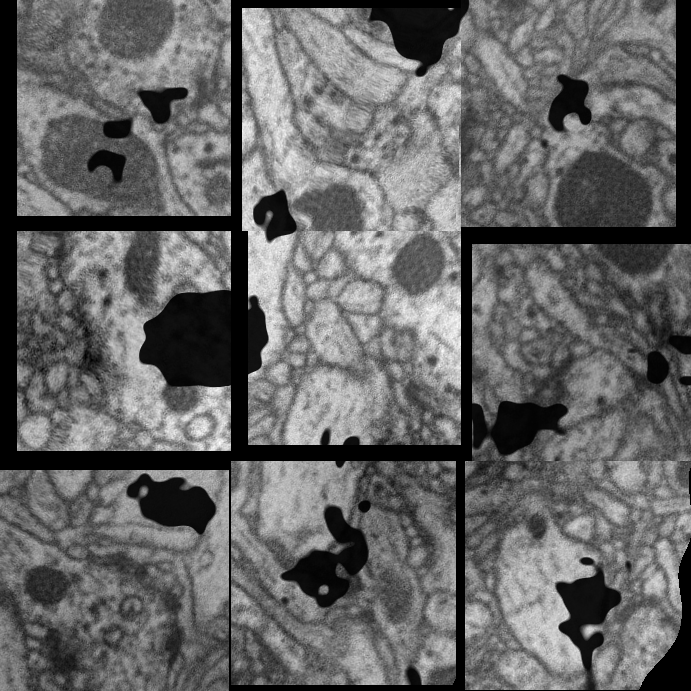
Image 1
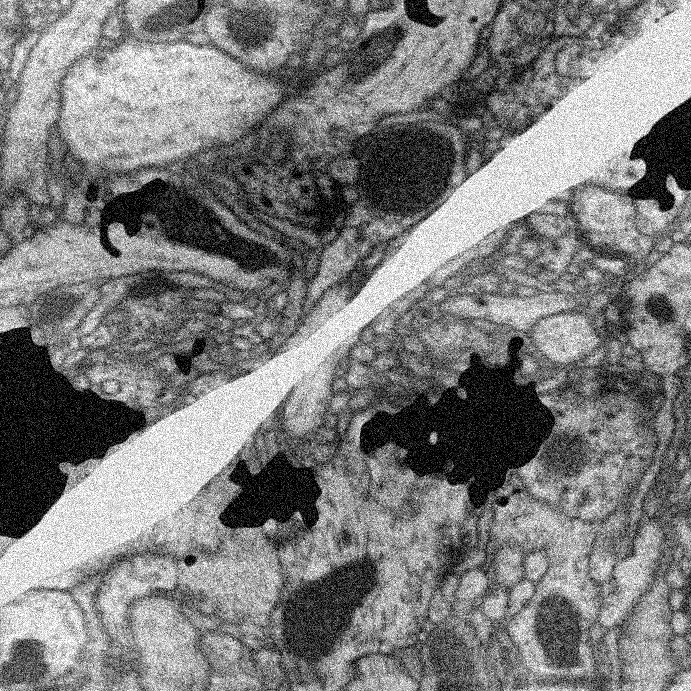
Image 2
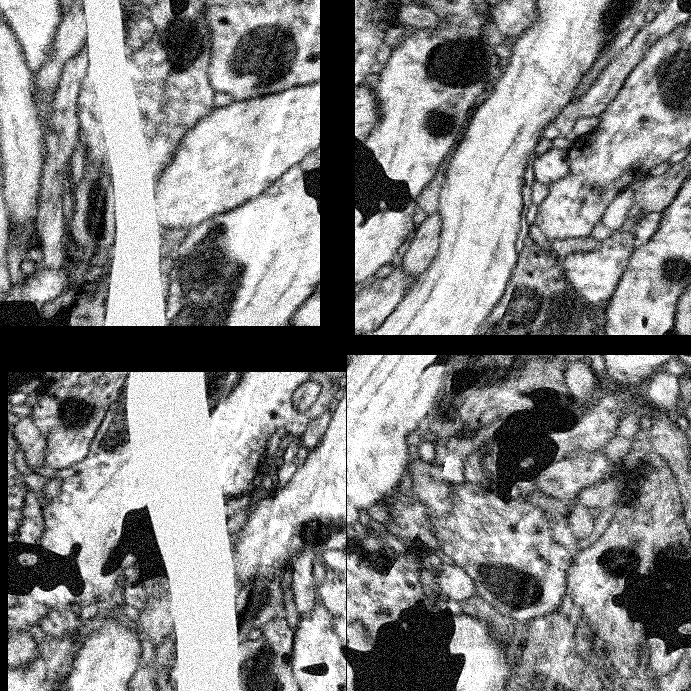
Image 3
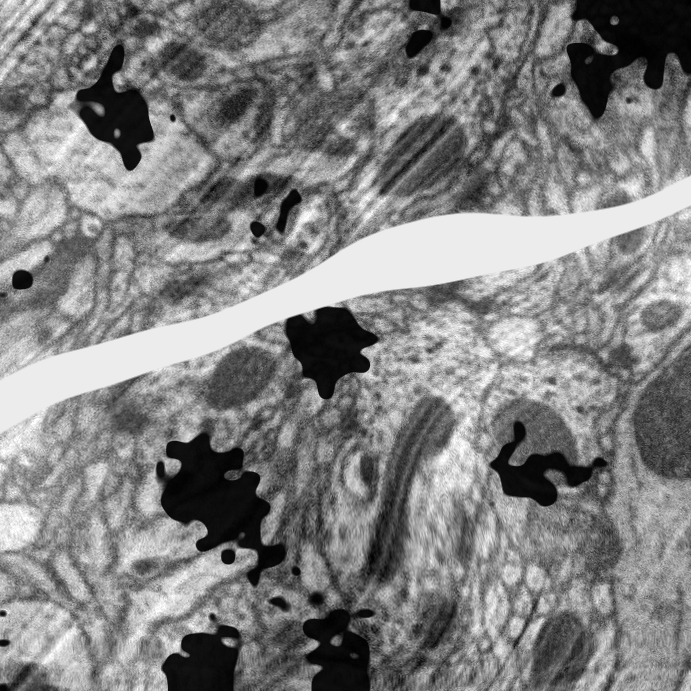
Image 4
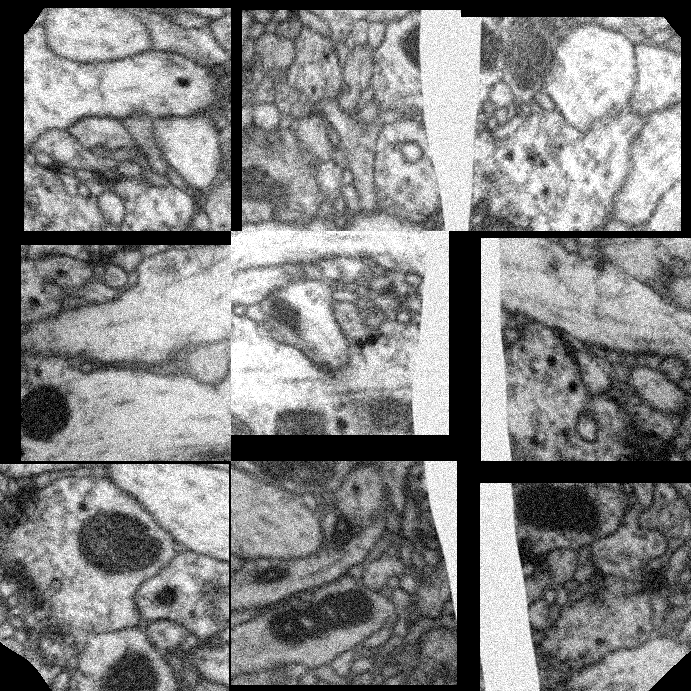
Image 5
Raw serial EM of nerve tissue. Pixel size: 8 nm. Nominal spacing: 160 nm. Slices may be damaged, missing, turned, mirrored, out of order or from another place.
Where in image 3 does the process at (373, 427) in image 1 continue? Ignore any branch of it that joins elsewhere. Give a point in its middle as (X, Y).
(247, 147)

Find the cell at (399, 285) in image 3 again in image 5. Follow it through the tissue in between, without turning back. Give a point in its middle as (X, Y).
(299, 311)

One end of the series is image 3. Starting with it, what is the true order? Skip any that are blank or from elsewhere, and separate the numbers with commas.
3, 5, 2, 1, 4

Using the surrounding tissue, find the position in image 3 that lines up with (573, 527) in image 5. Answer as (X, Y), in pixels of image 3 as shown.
(44, 441)

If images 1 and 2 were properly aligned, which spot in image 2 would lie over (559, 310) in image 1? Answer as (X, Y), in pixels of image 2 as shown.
(550, 241)

